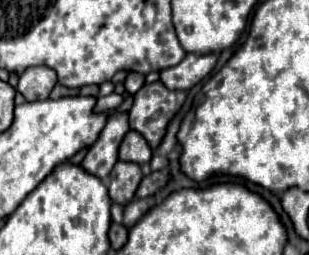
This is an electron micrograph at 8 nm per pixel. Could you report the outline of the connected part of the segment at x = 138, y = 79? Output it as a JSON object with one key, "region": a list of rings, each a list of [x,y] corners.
{"region":[[[128,73],[126,81],[124,81],[124,87],[126,87],[128,93],[134,95],[142,85],[144,85],[144,75],[142,73]]]}

